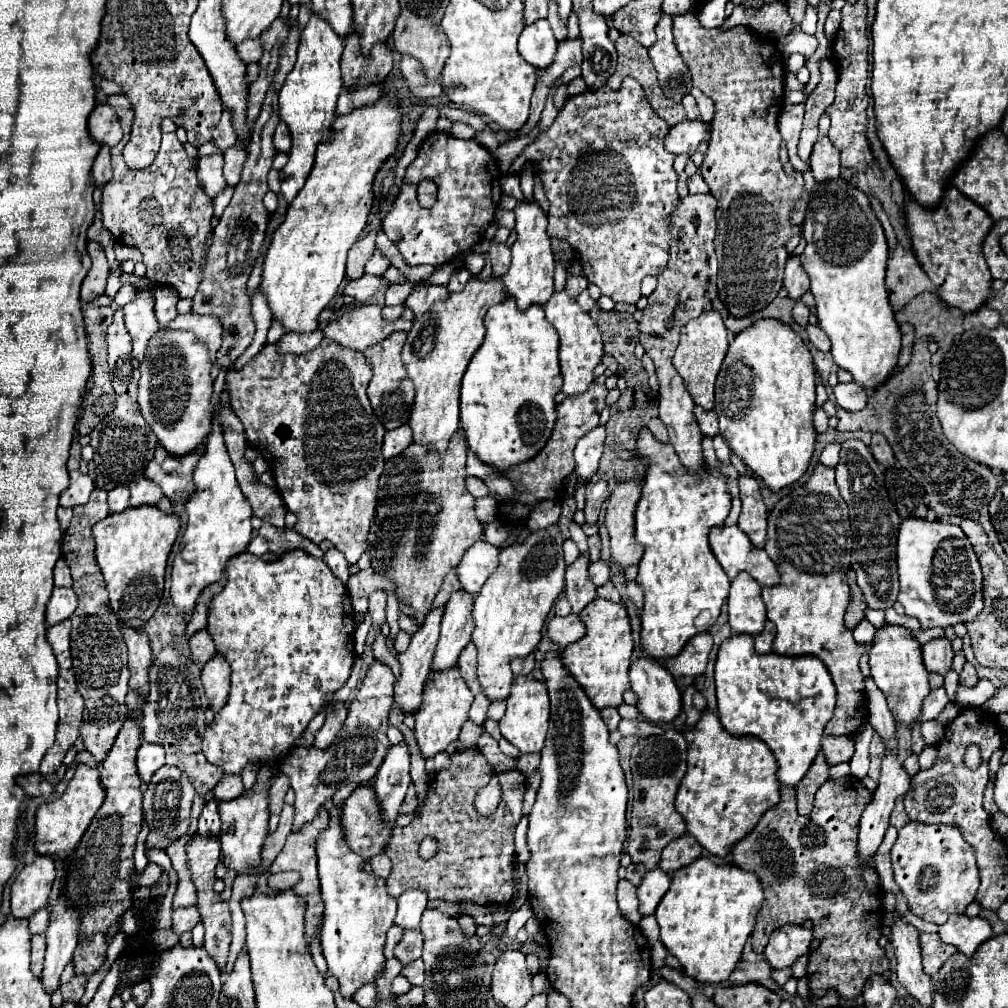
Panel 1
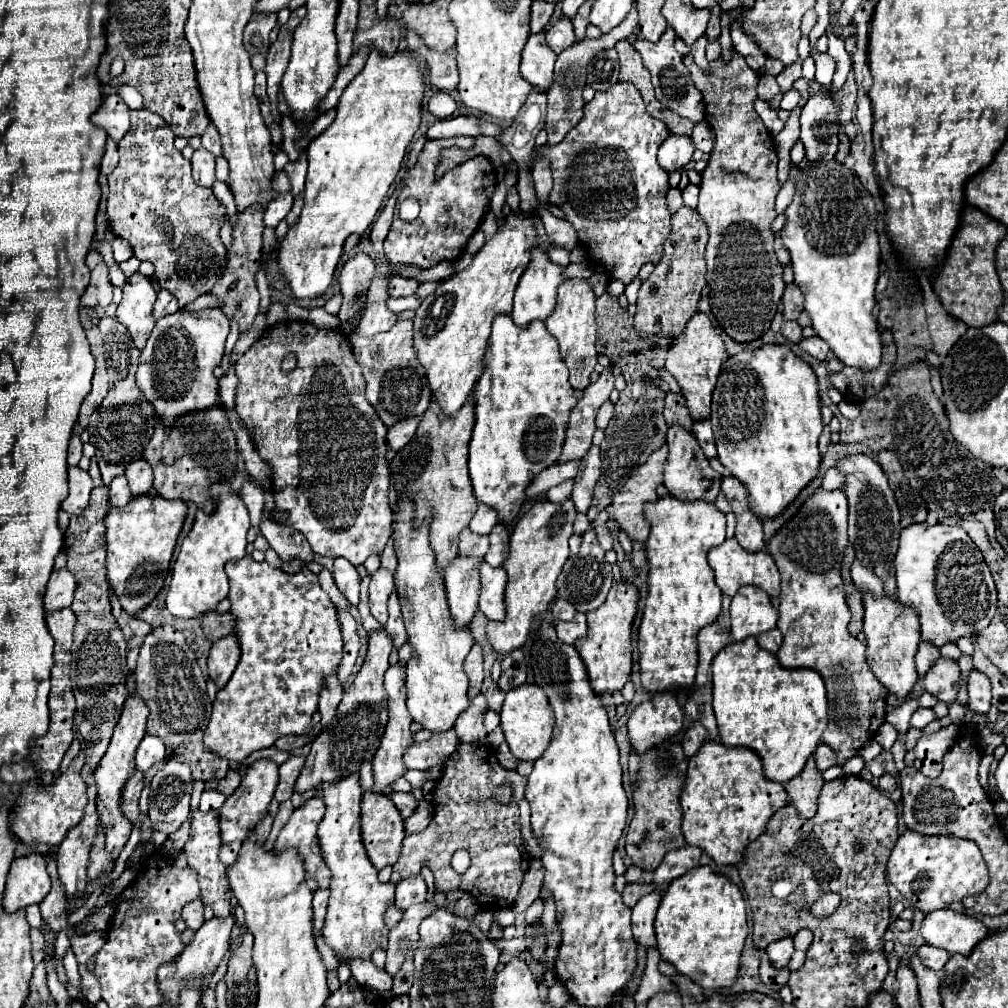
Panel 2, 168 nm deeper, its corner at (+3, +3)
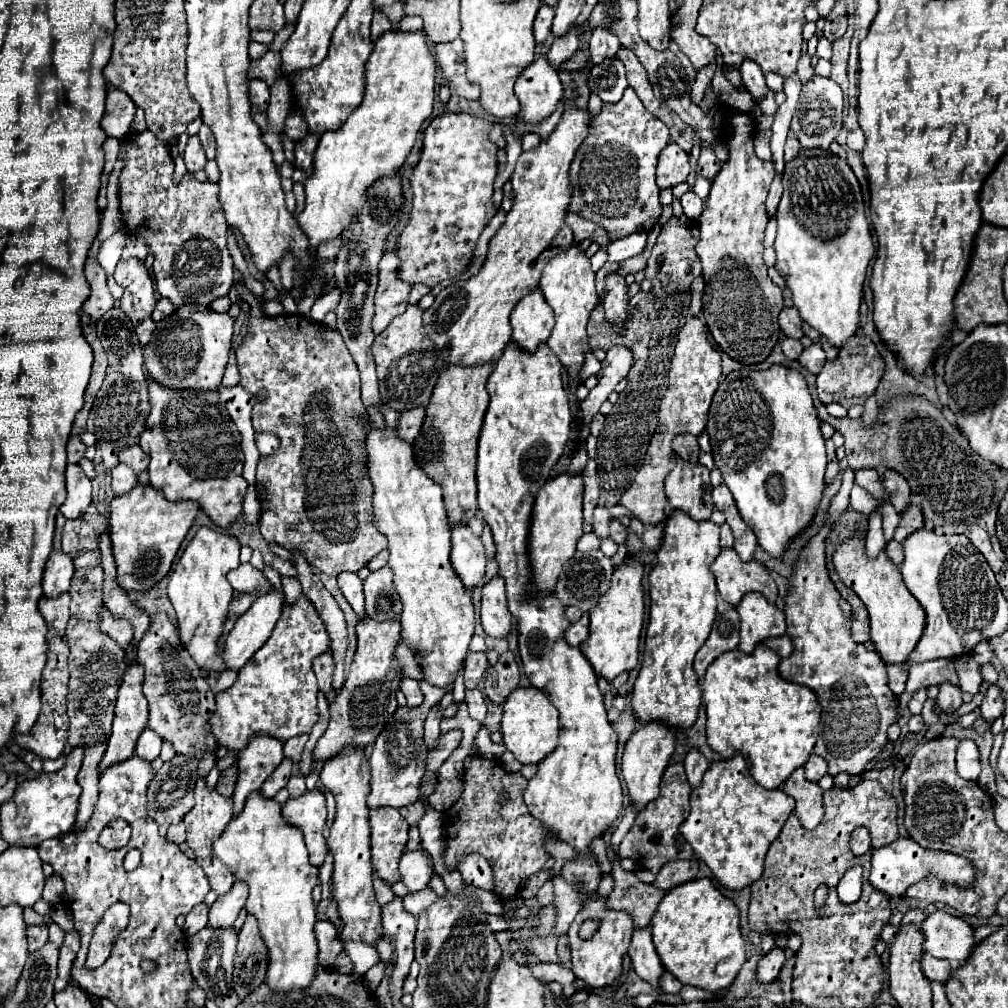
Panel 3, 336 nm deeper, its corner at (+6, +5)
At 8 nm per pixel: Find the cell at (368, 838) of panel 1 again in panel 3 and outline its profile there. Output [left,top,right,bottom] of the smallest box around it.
[370,809,408,885]

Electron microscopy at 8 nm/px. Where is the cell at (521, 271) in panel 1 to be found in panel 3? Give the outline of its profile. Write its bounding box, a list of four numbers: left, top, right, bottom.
[510,289,554,353]

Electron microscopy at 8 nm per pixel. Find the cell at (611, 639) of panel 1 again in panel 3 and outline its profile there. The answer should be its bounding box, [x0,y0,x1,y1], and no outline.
[580,559,644,681]

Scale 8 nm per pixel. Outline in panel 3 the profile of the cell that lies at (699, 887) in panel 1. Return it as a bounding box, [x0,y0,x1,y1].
[650,879,746,993]

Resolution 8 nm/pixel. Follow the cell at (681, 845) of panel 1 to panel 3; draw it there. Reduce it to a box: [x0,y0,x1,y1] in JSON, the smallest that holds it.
[654,861,698,891]

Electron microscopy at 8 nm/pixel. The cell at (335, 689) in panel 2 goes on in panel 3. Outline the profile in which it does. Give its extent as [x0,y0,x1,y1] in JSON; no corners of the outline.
[312,651,334,697]

